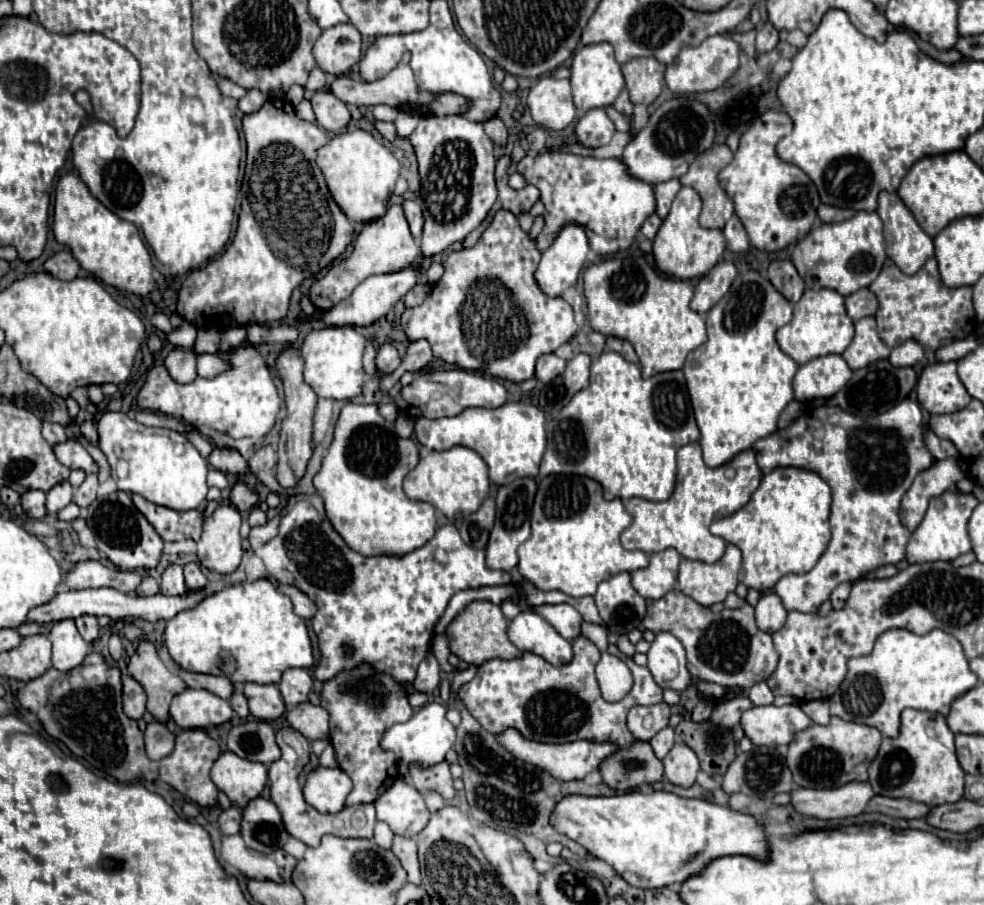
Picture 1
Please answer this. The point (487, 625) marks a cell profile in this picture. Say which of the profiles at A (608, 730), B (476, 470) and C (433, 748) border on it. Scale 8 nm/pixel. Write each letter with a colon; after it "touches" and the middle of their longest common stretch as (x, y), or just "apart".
A: touches (501, 658)
B: apart
C: apart

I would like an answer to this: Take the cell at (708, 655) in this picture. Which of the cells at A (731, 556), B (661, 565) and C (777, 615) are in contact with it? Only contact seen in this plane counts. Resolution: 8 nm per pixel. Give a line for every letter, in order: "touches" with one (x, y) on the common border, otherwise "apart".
A: touches (691, 597)
B: touches (661, 596)
C: touches (756, 623)

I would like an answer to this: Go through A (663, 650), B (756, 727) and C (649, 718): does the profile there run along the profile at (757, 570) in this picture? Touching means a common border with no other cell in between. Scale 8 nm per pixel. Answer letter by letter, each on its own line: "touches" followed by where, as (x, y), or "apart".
A: apart
B: apart
C: apart

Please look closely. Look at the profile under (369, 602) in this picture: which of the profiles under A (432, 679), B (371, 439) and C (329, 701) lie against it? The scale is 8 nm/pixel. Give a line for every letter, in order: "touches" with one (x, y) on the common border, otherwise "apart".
A: touches (419, 664)
B: touches (357, 550)
C: touches (371, 665)

